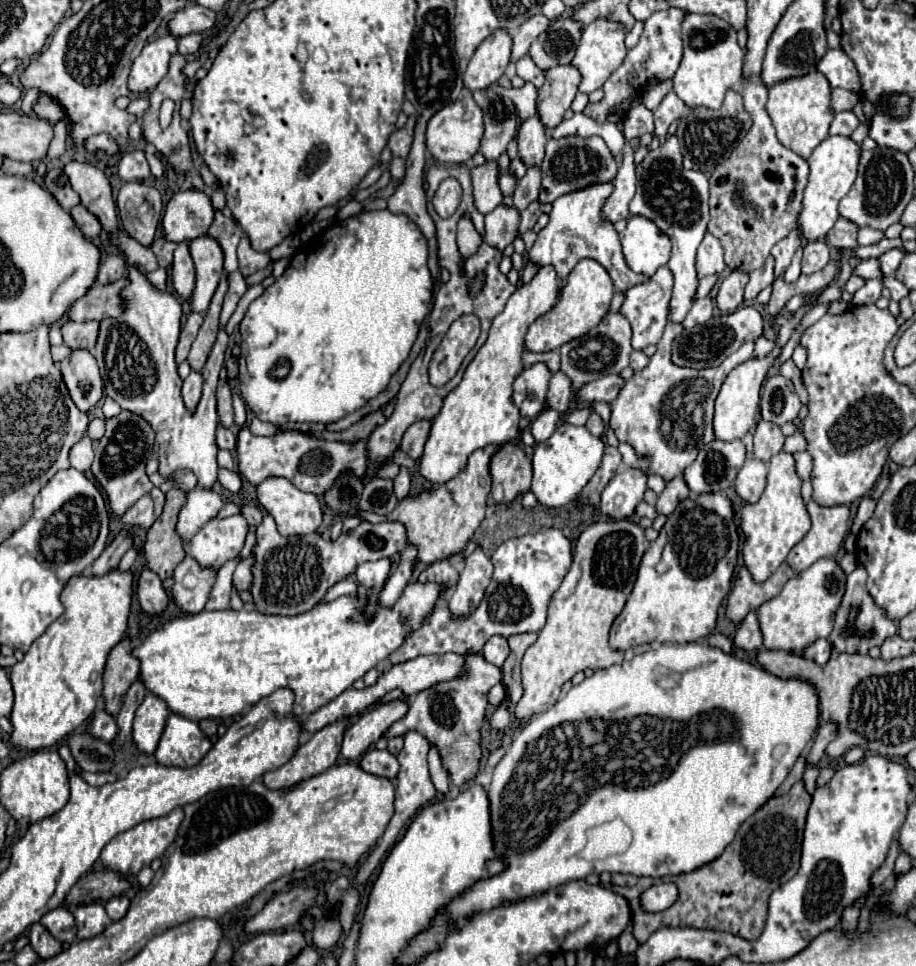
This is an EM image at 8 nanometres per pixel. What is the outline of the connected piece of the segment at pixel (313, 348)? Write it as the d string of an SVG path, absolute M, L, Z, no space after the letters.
M387 208L361 212L361 214L351 216L347 220L339 220L327 232L323 232L321 240L313 242L311 248L297 252L291 258L291 264L287 266L283 276L277 278L269 288L265 288L265 292L259 298L255 298L249 304L245 316L239 324L239 332L243 338L241 358L239 358L239 390L241 390L241 398L251 408L251 412L259 420L271 422L275 426L285 426L289 422L291 424L297 424L297 422L325 422L327 424L327 422L337 422L339 418L359 410L367 400L375 398L389 384L391 376L397 372L401 362L407 358L407 354L417 338L419 326L431 310L433 280L431 280L427 260L429 260L427 240L419 232L417 224L409 216L393 214Z

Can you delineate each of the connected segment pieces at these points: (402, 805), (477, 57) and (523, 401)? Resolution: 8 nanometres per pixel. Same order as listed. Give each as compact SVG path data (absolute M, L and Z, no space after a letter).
M413 730L407 732L403 738L405 738L405 746L403 746L403 750L401 750L399 756L397 756L397 760L399 760L399 764L401 764L401 770L399 770L399 774L397 774L397 788L395 788L395 814L393 814L391 822L387 824L385 834L383 834L383 836L379 838L379 842L375 844L375 848L365 856L363 862L359 862L357 874L355 874L355 880L353 880L353 886L359 886L361 882L365 882L365 880L371 876L371 872L375 870L375 866L385 858L387 850L395 844L395 838L397 838L399 830L403 828L403 824L405 824L423 804L427 804L427 802L435 796L435 786L433 786L433 782L431 782L429 766L427 766L429 740L427 740L425 736L421 736L419 732L413 732Z
M499 28L491 36L487 36L467 64L463 76L465 86L469 90L481 90L497 82L511 60L511 48L513 40L505 28Z
M535 362L527 366L513 382L513 400L519 406L521 414L529 420L533 420L543 410L549 378L549 368L543 362Z

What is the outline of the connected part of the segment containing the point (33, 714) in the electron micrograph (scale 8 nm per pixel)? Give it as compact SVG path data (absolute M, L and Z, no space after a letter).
M113 568L103 576L93 574L77 574L73 576L61 592L61 604L65 612L47 628L47 632L33 642L31 652L25 654L21 662L11 668L11 684L15 692L15 706L9 716L13 724L11 742L19 748L47 748L61 742L69 732L77 730L95 710L95 702L103 690L103 666L107 660L109 650L125 636L127 618L131 612L131 598L133 598L133 572Z

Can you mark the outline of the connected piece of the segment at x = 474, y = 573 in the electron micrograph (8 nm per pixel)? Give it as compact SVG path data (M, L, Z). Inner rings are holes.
M477 548L467 560L465 570L461 572L455 592L449 596L449 610L453 618L467 618L473 608L477 608L485 596L485 588L491 582L493 564L491 560Z

